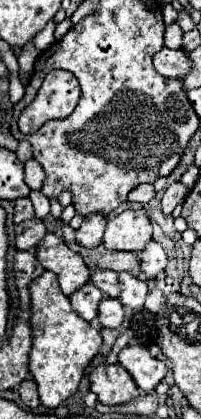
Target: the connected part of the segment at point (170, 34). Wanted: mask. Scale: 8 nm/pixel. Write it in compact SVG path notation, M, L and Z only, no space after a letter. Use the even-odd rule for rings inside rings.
M172 23L172 25L168 25L166 27L166 41L164 41L164 45L166 47L182 47L182 37L184 37L184 33L182 33L182 29L176 25L176 23Z

